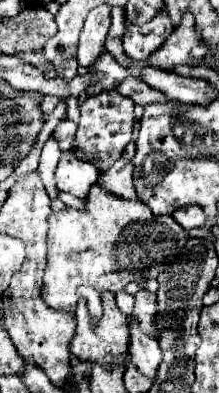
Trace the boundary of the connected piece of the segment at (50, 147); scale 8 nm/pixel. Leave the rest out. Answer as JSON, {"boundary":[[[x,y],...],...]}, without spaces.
{"boundary":[[[50,136],[50,138],[46,140],[46,144],[44,144],[44,148],[42,148],[38,172],[40,172],[42,184],[44,184],[44,188],[46,188],[46,192],[48,192],[48,196],[50,196],[52,200],[56,200],[58,194],[60,194],[60,190],[56,188],[56,182],[54,182],[54,170],[56,170],[56,164],[58,164],[58,160],[60,160],[60,154],[62,154],[62,152],[58,150],[58,142]]]}

